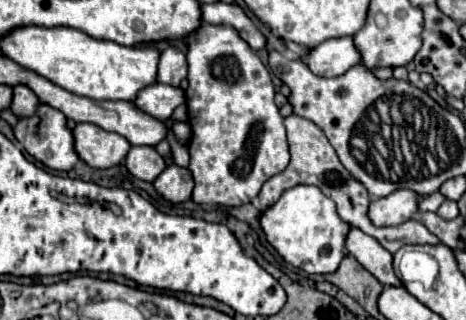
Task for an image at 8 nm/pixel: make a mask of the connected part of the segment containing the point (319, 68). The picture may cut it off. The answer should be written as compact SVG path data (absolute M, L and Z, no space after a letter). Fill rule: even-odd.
M352 36L330 38L312 48L304 56L304 62L318 76L340 76L360 64L360 52L356 50Z

